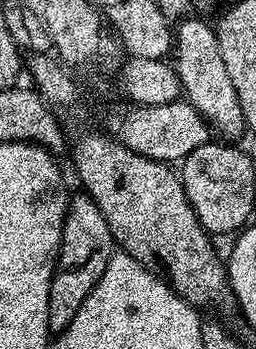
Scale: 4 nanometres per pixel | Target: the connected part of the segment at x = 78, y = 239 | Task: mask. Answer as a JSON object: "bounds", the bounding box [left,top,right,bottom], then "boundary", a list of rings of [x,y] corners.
{"bounds":[47,192,115,332],"boundary":[[[84,192],[70,197],[65,211],[65,223],[61,233],[61,246],[57,250],[57,264],[53,267],[53,279],[47,300],[49,313],[49,329],[60,332],[71,324],[75,312],[79,312],[79,304],[87,300],[91,288],[103,276],[103,268],[115,253],[115,243],[111,236],[111,228],[107,228],[107,220],[103,220],[103,212],[93,202],[93,199]]]}

